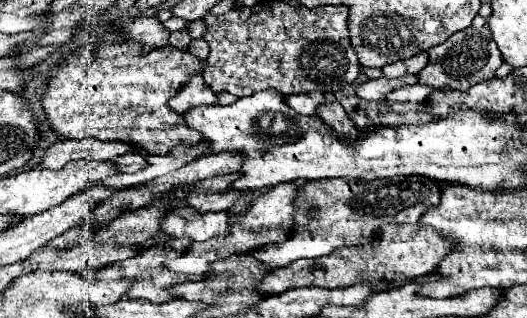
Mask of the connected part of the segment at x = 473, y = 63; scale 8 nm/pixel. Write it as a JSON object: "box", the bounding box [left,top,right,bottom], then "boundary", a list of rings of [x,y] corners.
{"box":[417,27,503,91],"boundary":[[[469,27],[459,33],[453,33],[445,43],[427,49],[427,55],[429,55],[429,63],[417,73],[417,79],[421,85],[429,85],[433,89],[467,91],[475,83],[493,79],[495,69],[503,65],[503,59],[499,59],[497,43],[491,39],[491,33],[487,31],[487,27],[481,27],[481,29]]]}

